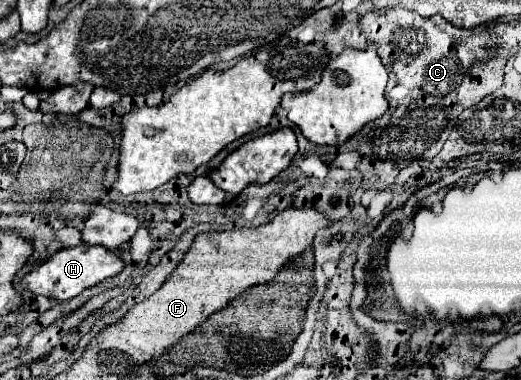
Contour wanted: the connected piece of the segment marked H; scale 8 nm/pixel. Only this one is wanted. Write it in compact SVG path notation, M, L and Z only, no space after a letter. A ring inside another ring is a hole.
M79 244L75 248L63 248L57 254L53 254L45 264L37 266L31 274L27 274L21 282L21 286L33 294L41 294L47 298L53 298L57 302L71 300L79 296L85 288L101 284L105 278L117 276L125 268L125 262L119 258L119 254L103 248L103 246L91 246L91 244Z

